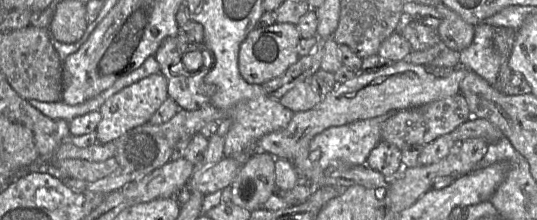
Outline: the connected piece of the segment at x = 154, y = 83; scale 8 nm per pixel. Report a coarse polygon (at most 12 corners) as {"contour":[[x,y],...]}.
{"contour":[[152,74],[99,108],[97,143],[148,123],[168,98],[168,80]]}

